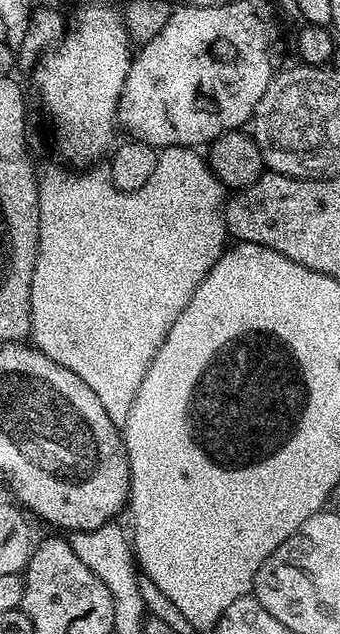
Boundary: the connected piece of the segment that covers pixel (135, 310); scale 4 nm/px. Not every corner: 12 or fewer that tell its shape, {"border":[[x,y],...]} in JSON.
{"border":[[188,146],[38,184],[30,338],[125,427],[228,249]]}

